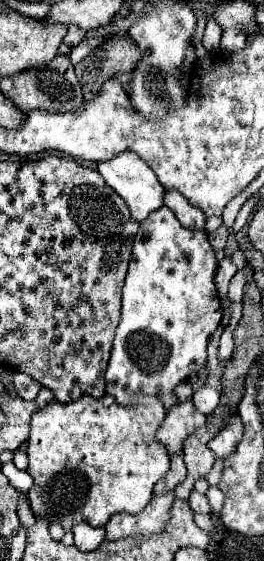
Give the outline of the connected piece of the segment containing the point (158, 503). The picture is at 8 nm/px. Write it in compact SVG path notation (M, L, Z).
M166 491L164 495L152 495L150 503L138 515L112 515L106 523L106 539L122 539L134 535L152 535L158 533L170 513L174 501L174 491Z

